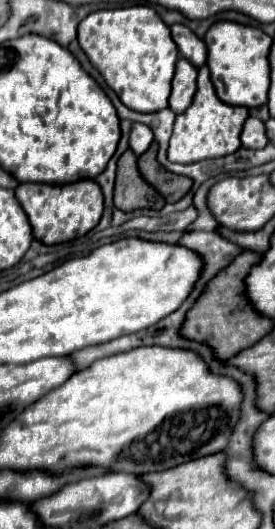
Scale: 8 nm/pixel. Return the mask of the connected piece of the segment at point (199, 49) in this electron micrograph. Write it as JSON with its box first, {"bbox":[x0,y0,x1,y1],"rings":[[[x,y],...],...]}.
{"bbox":[171,25,207,69],"rings":[[[173,25],[171,27],[171,35],[173,35],[173,41],[179,47],[181,57],[191,61],[193,67],[199,69],[207,61],[207,47],[205,47],[205,43],[189,27]]]}

